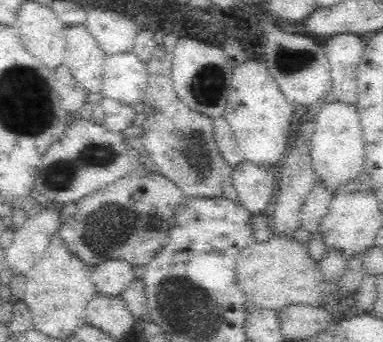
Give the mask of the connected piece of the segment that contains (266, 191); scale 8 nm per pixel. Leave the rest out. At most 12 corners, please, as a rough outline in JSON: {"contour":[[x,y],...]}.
{"contour":[[245,159],[233,168],[240,205],[264,216],[276,194],[272,173]]}

